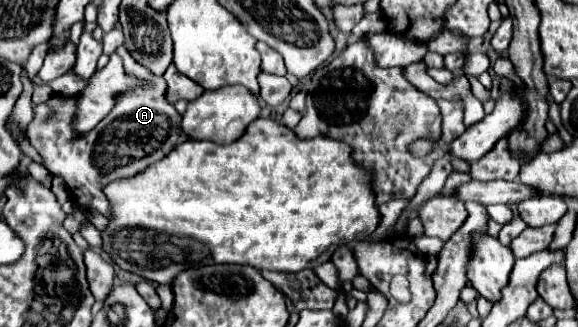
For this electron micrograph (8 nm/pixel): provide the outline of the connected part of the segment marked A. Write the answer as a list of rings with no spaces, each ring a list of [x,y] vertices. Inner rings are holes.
[[[119,46],[115,50],[123,58],[123,66],[127,68],[129,76],[141,78],[151,82],[151,88],[131,88],[133,92],[123,92],[123,96],[117,96],[115,108],[81,140],[73,140],[71,132],[71,120],[75,114],[75,98],[59,100],[51,98],[45,104],[35,106],[35,120],[27,128],[27,136],[42,157],[49,172],[59,174],[77,208],[83,212],[97,210],[107,220],[111,218],[111,204],[107,196],[103,194],[105,184],[119,180],[119,178],[131,178],[151,164],[163,160],[175,146],[183,144],[187,136],[181,132],[181,116],[177,110],[165,100],[165,80],[159,76],[153,76],[143,66],[139,66],[125,46]],[[55,112],[53,118],[49,114]]]

